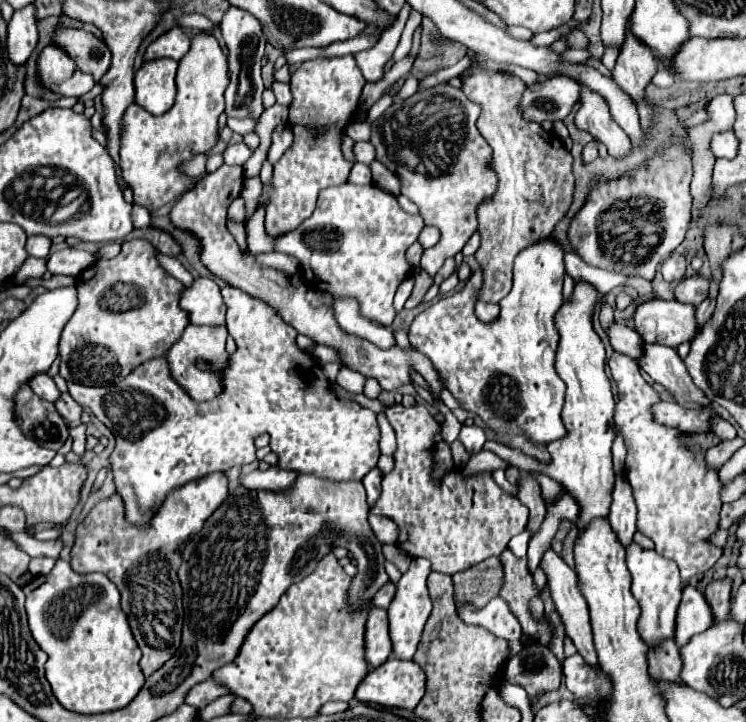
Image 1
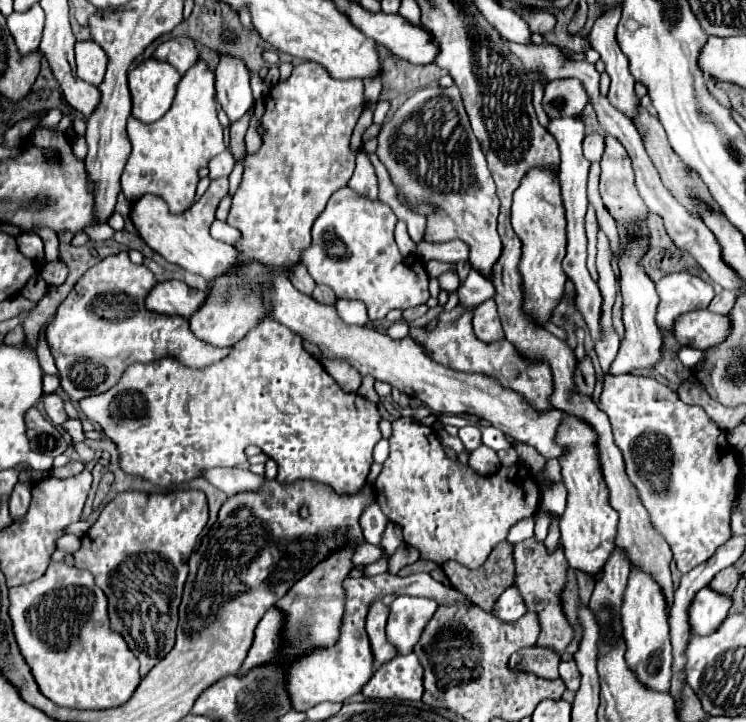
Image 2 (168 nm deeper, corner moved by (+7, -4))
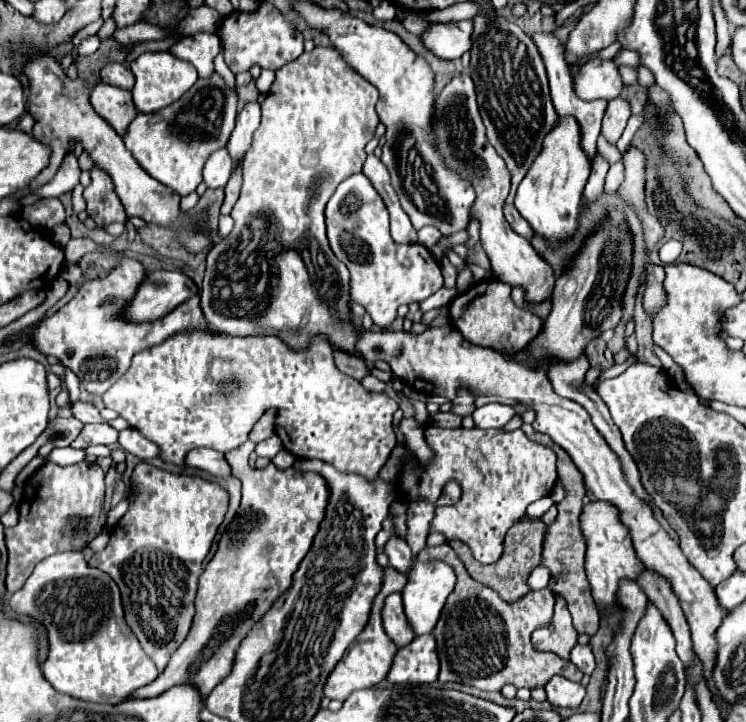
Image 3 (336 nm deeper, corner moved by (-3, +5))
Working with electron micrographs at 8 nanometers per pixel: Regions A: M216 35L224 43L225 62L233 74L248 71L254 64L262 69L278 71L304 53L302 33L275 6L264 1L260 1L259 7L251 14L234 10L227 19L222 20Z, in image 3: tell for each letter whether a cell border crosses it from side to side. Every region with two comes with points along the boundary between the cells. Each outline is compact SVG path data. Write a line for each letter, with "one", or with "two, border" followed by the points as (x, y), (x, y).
A: one

